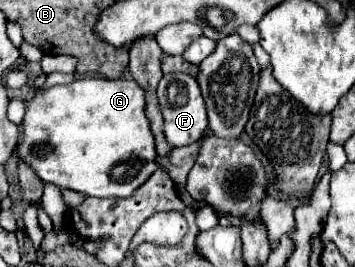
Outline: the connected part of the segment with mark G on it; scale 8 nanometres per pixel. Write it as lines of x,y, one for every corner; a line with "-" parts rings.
82,78
68,86
52,86
36,92
24,114
24,140
18,146
18,154
20,158
24,156
24,160
44,182
52,182
60,188
70,188
96,198
130,196
152,176
152,172
160,168
156,166
158,154
144,106
146,96
140,90
140,84
134,80

